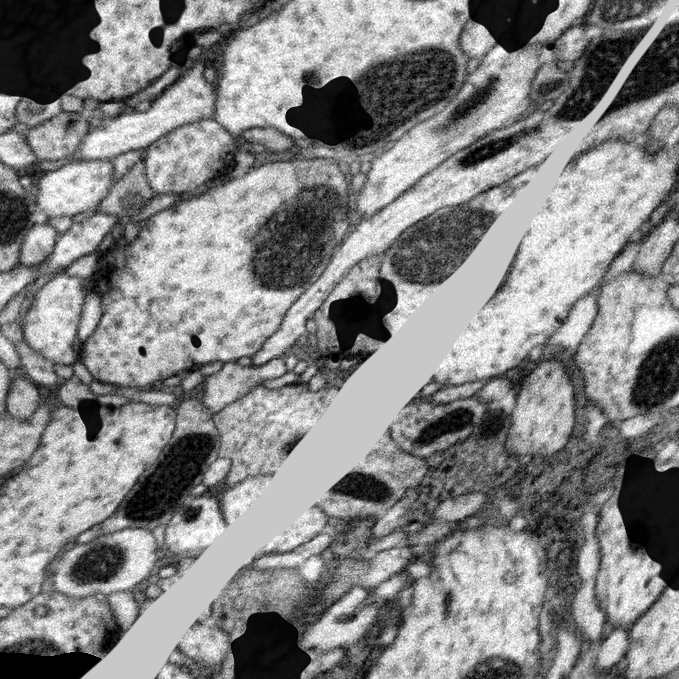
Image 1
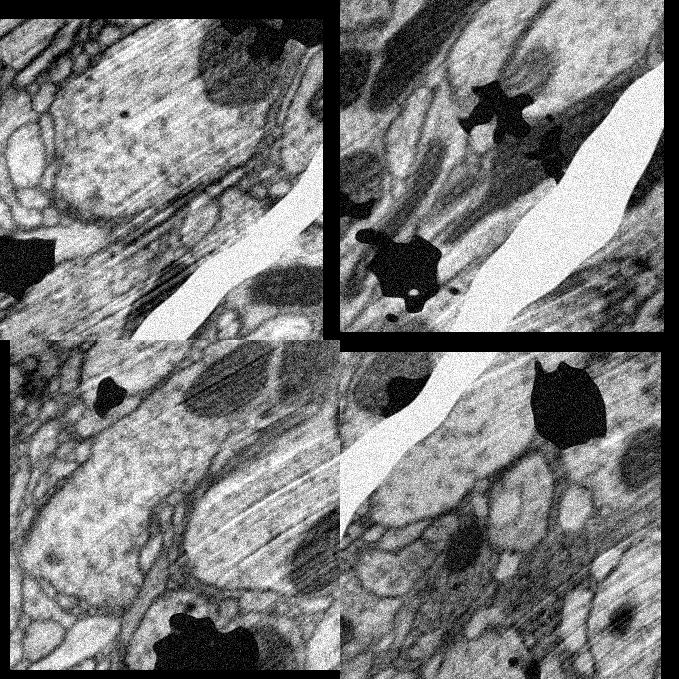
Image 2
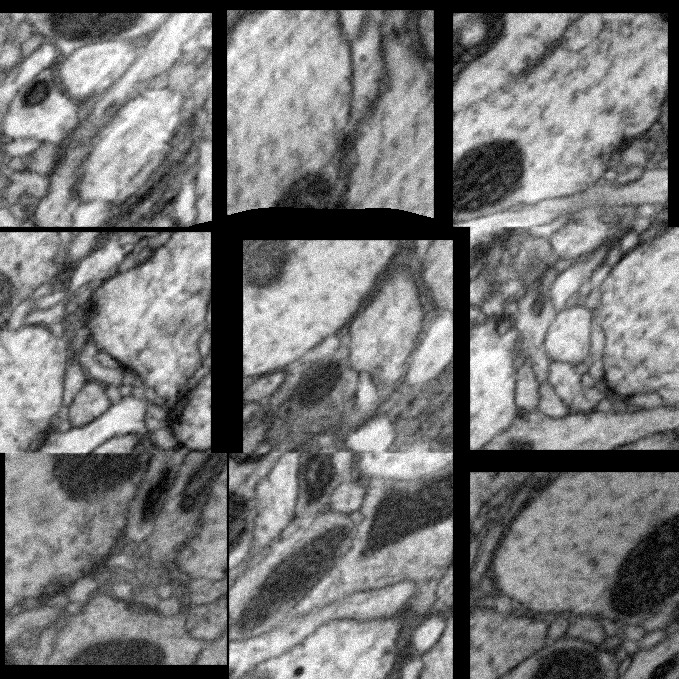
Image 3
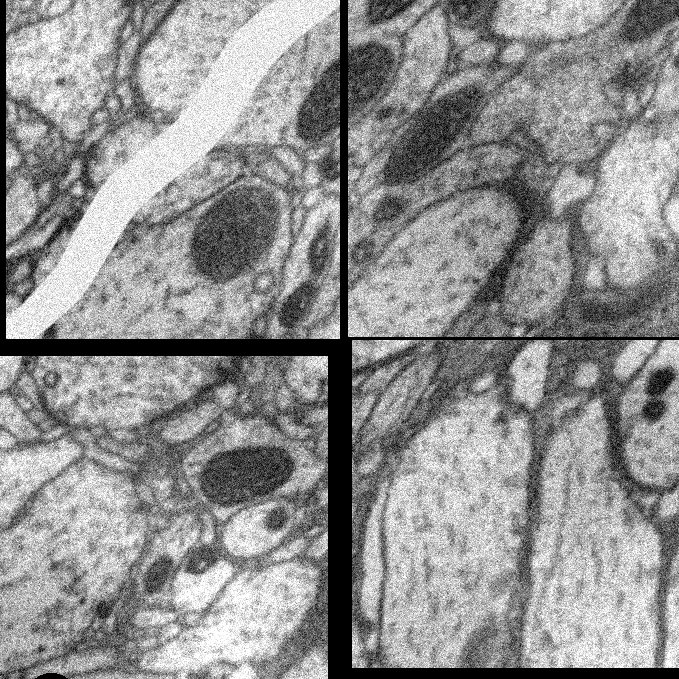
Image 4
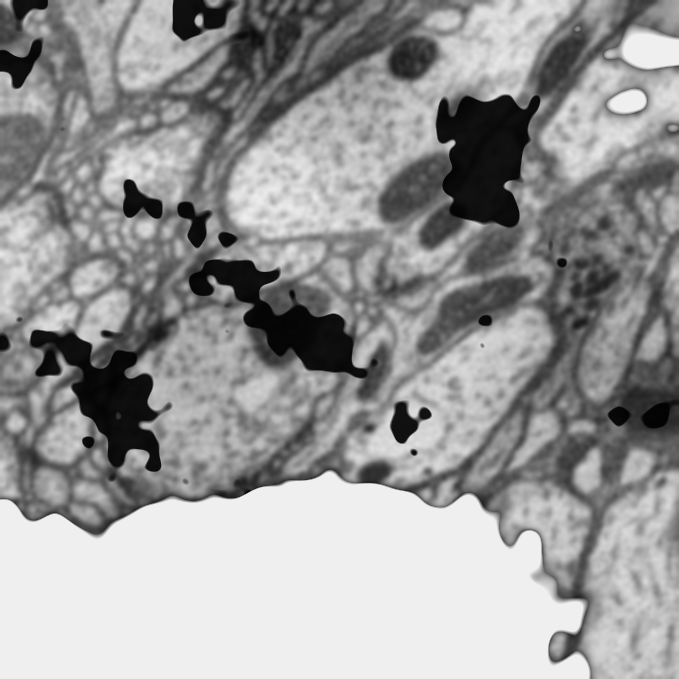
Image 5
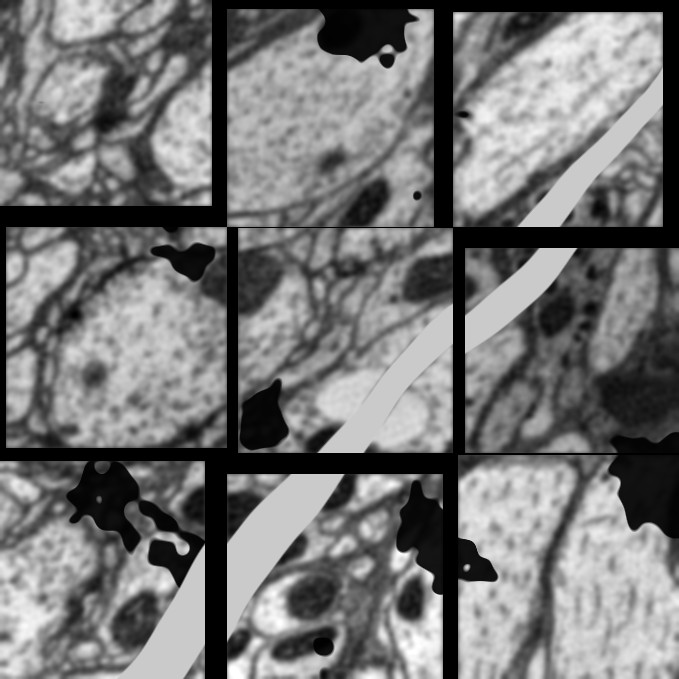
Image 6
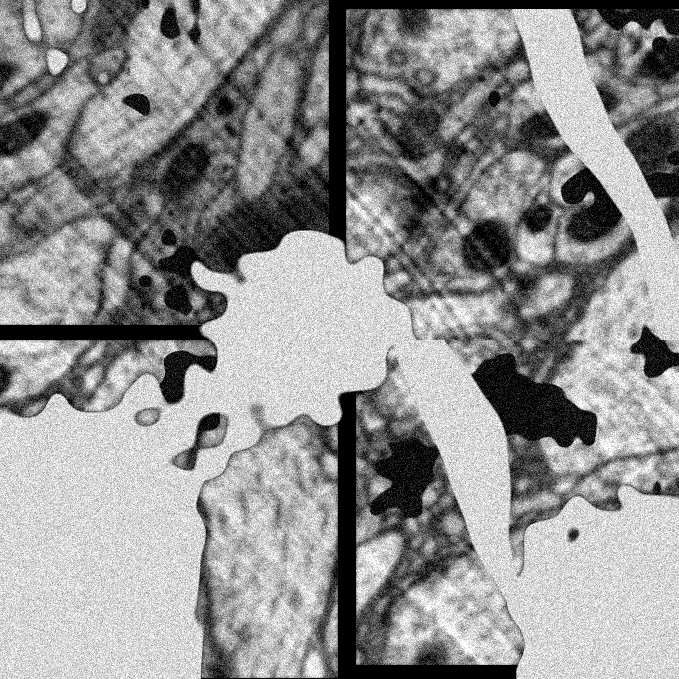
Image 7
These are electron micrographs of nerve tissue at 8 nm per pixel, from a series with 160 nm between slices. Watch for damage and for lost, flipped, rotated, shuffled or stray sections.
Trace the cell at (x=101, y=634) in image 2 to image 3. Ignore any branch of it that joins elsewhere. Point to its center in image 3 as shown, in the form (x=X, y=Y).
(x=60, y=451)

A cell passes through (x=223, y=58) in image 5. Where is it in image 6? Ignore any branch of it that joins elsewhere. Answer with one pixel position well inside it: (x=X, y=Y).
(x=151, y=16)

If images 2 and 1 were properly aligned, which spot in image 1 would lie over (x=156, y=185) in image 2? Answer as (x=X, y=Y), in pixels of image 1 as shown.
(x=176, y=356)

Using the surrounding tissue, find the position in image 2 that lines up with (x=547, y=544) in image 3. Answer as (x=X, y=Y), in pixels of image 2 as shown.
(x=224, y=523)

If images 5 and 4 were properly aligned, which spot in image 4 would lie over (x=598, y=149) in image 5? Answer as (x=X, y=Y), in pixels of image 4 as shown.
(x=524, y=43)

